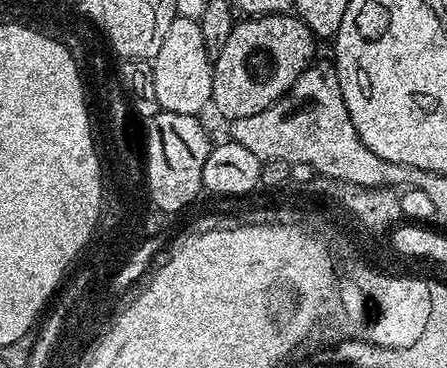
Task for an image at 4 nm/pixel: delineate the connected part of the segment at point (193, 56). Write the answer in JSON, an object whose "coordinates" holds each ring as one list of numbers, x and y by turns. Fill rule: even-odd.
{"coordinates":[[176,16,163,38,163,46,159,46,159,54,155,54,151,63,155,74,155,98,159,98,161,111,197,116,205,107,210,107,213,98,213,66,207,54,207,46,203,46,203,30,199,30,196,20]]}

